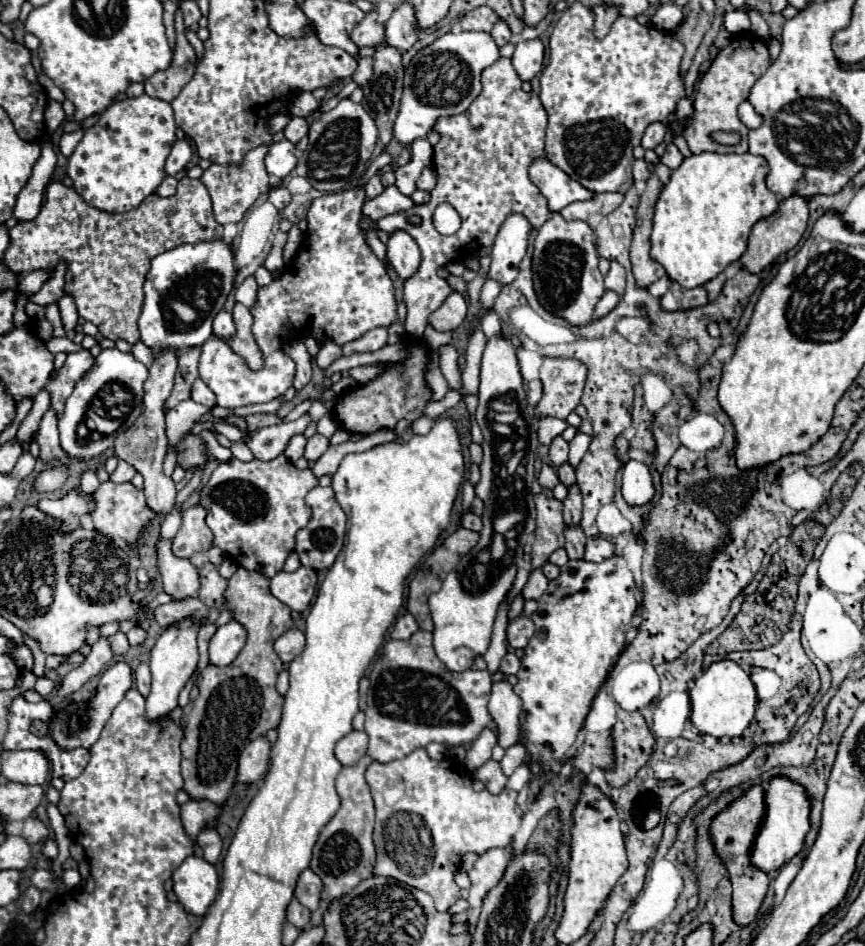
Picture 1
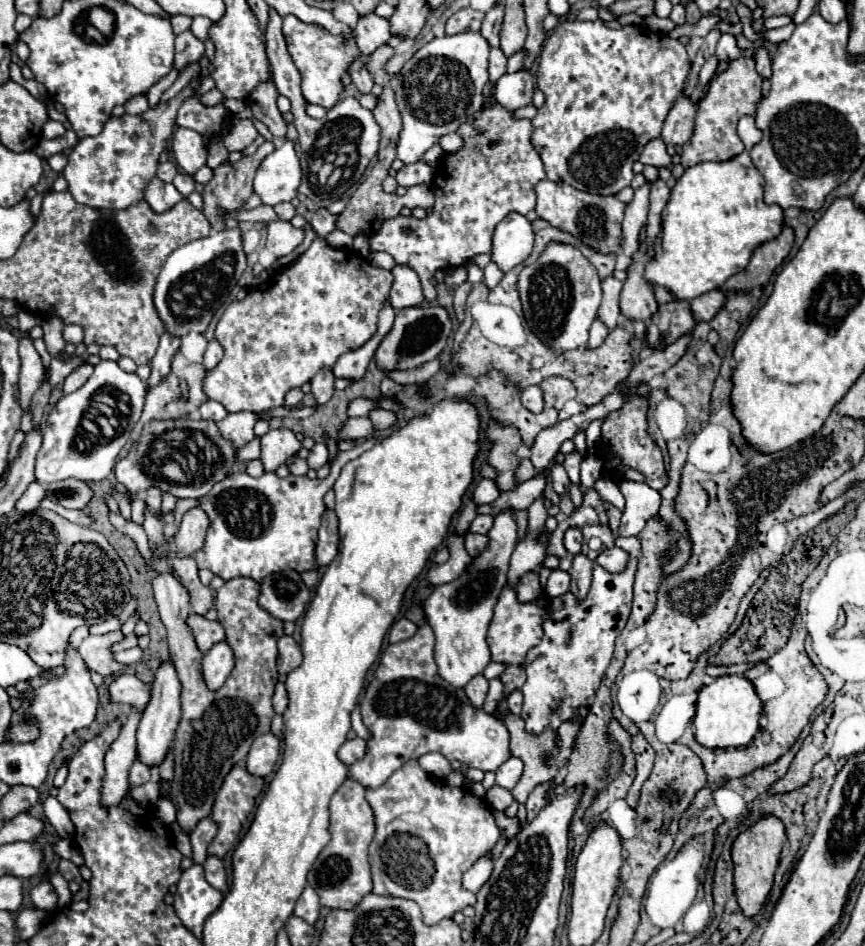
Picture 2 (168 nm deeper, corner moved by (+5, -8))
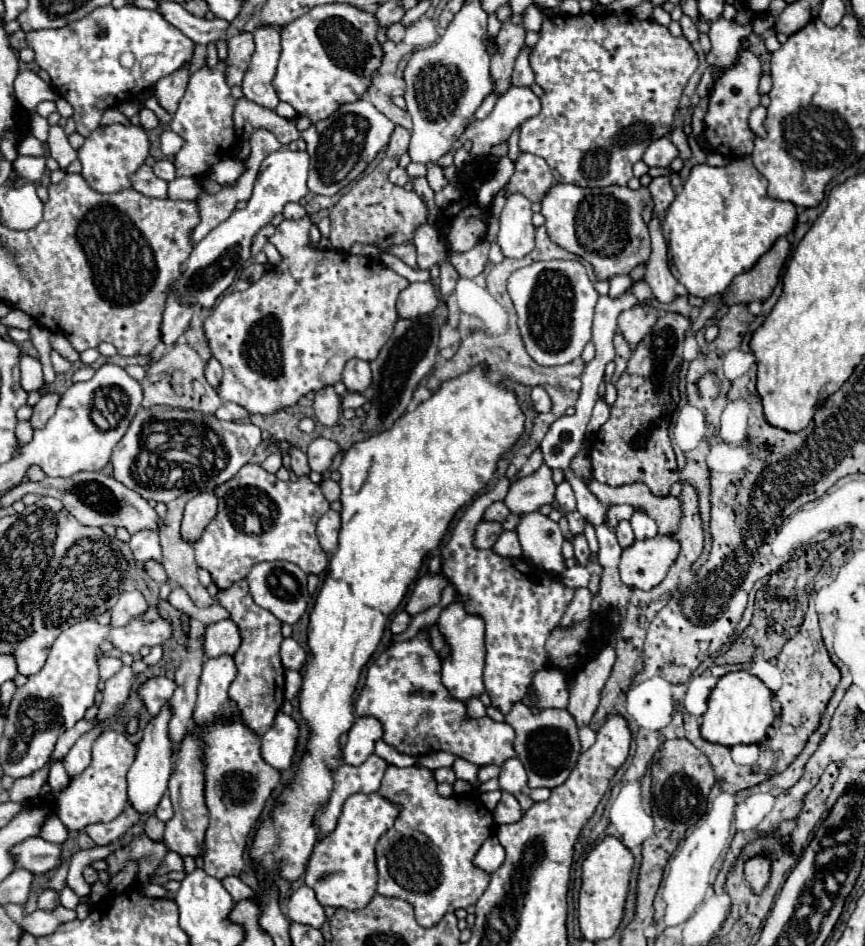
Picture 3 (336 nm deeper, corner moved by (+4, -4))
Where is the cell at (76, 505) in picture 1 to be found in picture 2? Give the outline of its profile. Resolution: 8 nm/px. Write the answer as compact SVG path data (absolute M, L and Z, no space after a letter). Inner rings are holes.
M32 482L23 496L17 501L15 509L18 514L31 514L40 507L41 501L46 496L46 490L39 482Z

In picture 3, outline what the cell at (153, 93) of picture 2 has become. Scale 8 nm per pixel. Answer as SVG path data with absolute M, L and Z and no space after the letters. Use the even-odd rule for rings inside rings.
M142 108L142 110L140 110L140 124L142 124L144 130L152 130L152 128L160 126L158 118L156 118L154 112L150 112L148 108Z

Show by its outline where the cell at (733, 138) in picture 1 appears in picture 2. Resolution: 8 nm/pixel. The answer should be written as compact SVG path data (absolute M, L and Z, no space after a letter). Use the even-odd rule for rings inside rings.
M679 96L665 118L661 140L671 146L683 146L685 142L689 142L689 138L693 136L695 114L695 102L691 102L687 96Z

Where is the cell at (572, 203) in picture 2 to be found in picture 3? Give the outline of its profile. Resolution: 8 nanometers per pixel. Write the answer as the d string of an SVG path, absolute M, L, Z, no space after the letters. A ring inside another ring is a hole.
M556 184L544 196L540 212L546 218L544 226L554 244L592 264L596 280L610 280L630 274L650 258L648 224L642 220L642 210L650 198L646 186L630 190L622 186L580 188L576 184Z

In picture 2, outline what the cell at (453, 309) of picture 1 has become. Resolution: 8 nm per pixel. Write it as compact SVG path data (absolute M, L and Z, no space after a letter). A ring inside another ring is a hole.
M443 306L403 308L395 314L393 328L381 340L381 344L375 352L375 360L377 360L379 368L385 368L385 370L393 370L393 368L409 370L409 368L415 368L419 364L425 364L443 352L447 338L451 336L451 328L453 328L451 318Z

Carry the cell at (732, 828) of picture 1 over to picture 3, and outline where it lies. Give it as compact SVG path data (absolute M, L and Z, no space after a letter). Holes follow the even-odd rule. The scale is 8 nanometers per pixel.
M756 856L756 858L748 860L744 866L744 874L746 874L746 880L750 882L752 890L756 894L760 894L766 888L768 878L770 878L770 860L764 856Z

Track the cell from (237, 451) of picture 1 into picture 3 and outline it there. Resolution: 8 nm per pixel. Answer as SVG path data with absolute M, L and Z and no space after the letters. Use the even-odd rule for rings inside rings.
M272 452L264 462L262 462L262 466L264 466L264 470L268 470L268 472L278 472L280 468L282 468L282 452Z

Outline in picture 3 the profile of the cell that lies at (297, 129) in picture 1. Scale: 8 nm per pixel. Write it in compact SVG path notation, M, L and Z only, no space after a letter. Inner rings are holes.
M258 28L254 32L254 44L256 50L250 58L250 66L246 68L242 92L248 100L274 110L280 102L272 88L272 78L280 58L280 28Z

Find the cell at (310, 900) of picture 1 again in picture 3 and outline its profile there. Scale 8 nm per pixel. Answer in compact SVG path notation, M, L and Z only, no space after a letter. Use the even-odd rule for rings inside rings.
M300 886L298 890L292 892L288 902L288 918L292 922L314 926L314 928L322 928L322 924L326 922L324 908L314 898L314 890L310 890L308 886Z

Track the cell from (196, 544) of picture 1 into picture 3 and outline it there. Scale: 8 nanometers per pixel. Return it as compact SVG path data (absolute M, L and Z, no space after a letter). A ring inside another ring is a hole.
M202 492L188 500L182 520L182 538L188 542L194 542L202 536L208 522L216 516L218 510L218 498L210 492Z

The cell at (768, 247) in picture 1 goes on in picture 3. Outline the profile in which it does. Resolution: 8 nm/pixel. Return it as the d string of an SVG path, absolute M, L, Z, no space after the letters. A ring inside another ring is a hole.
M778 238L778 242L758 260L758 264L732 280L732 284L726 288L724 294L716 296L722 298L722 304L750 304L754 300L762 302L770 298L774 286L778 284L780 270L788 258L790 244L786 238Z

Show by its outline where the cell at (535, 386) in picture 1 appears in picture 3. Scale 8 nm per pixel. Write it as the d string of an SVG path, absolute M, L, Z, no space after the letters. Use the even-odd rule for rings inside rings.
M534 386L534 390L532 390L532 402L534 402L536 412L548 412L552 408L550 396L548 396L548 392L542 386Z

